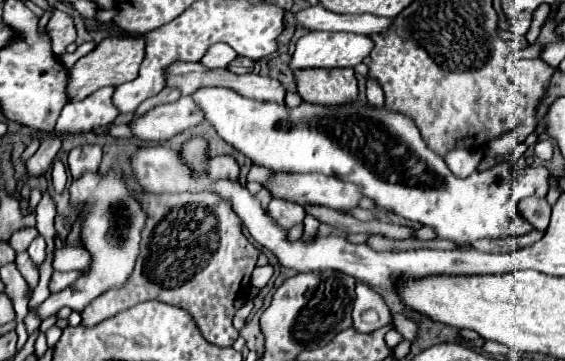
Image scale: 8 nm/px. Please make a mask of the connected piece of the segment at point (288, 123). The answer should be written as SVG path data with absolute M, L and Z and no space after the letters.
M199 88L191 94L195 104L203 110L205 118L215 126L217 134L251 158L255 164L267 166L275 172L321 172L335 174L341 180L361 184L365 196L373 198L377 206L393 210L397 216L431 226L439 240L451 240L455 244L471 244L481 238L497 240L505 236L523 236L533 226L517 212L517 204L523 198L545 198L549 192L549 170L543 166L515 168L509 162L495 164L485 172L473 172L467 178L455 176L441 156L431 152L419 136L415 124L401 114L393 114L387 108L371 108L361 102L347 106L313 106L303 102L297 108L277 106L269 102L247 100L231 88Z

